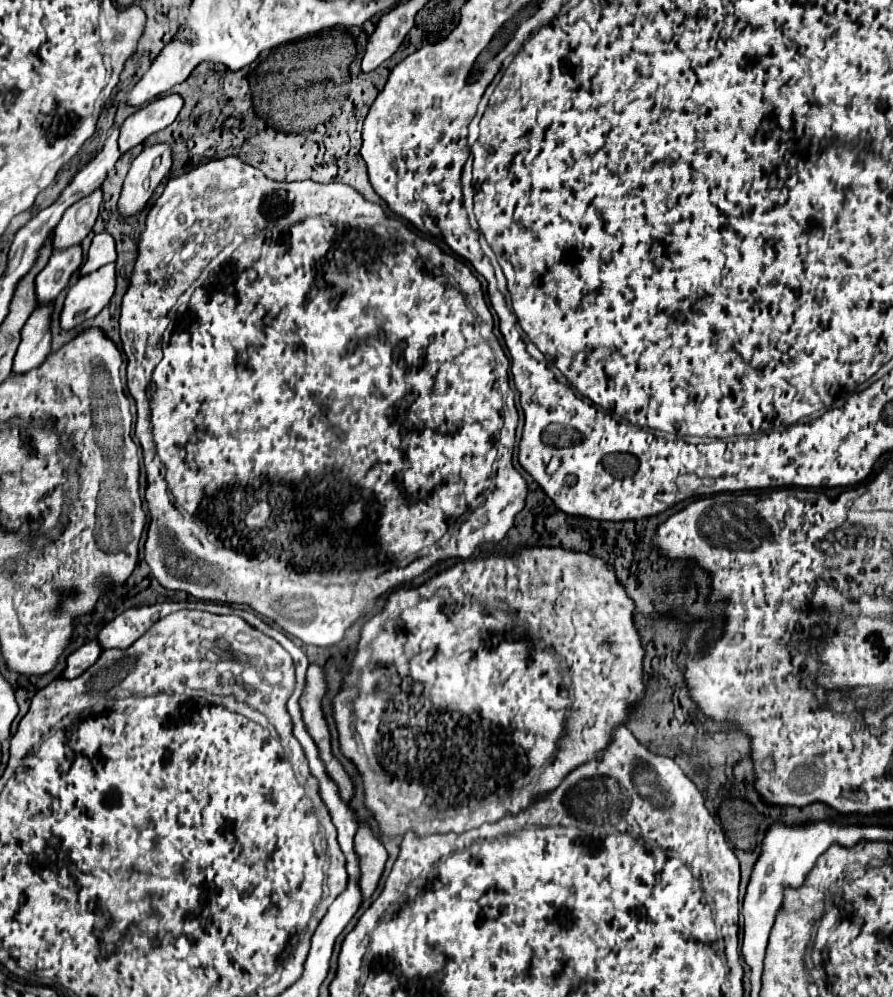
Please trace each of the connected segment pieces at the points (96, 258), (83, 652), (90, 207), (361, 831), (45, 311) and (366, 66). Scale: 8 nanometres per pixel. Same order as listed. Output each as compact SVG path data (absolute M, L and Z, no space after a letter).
M96 234L92 244L90 244L90 250L88 250L88 256L86 256L86 262L82 264L80 268L80 276L86 276L90 272L96 272L98 268L110 264L116 260L116 250L114 250L114 238L110 234Z
M88 642L76 652L72 652L66 660L66 670L62 672L62 678L78 678L84 670L88 670L100 656L100 646L98 642Z
M96 190L88 198L82 198L76 204L72 204L64 212L60 224L54 230L52 252L76 246L90 234L90 230L98 218L100 202L102 202L102 190Z
M362 824L358 828L356 834L356 842L354 842L354 850L360 858L360 890L362 890L362 900L368 900L372 896L372 892L378 886L378 880L384 872L384 864L386 864L386 850L380 844L380 840L376 838L376 834Z
M40 306L22 328L22 342L14 356L14 374L26 374L40 366L50 354L50 314L52 306Z
M404 2L402 6L396 6L394 10L386 12L378 20L378 26L368 40L366 54L362 60L364 72L376 70L384 60L388 60L398 50L398 46L402 44L402 40L406 38L408 30L414 24L414 16L416 16L414 10L416 8L410 10L408 2Z

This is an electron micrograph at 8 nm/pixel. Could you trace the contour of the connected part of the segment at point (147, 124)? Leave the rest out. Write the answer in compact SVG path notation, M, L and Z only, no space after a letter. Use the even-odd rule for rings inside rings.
M170 94L164 98L156 98L148 102L144 108L130 114L120 126L120 138L118 138L120 152L122 154L128 152L130 148L142 144L154 132L170 126L176 120L180 108L182 108L182 98Z

